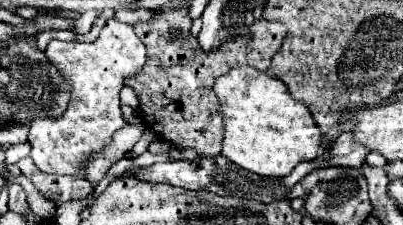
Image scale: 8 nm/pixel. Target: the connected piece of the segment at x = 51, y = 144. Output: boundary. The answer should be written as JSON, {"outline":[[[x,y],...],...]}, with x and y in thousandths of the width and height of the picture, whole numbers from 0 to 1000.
{"outline":[[[275,80],[251,124],[236,187],[201,196],[127,178],[112,213],[112,249],[122,284],[141,302],[156,364],[176,382],[171,471],[146,524],[87,524],[72,542],[77,702],[112,773],[211,791],[211,747],[226,720],[226,684],[275,649],[280,596],[315,551],[300,507],[295,409],[315,347],[355,311],[365,267],[360,196],[340,169],[325,107]]]}

